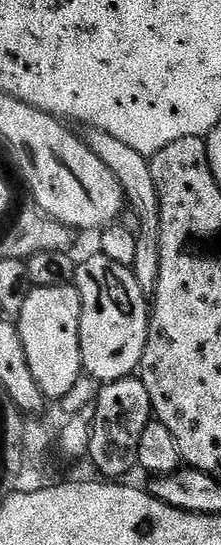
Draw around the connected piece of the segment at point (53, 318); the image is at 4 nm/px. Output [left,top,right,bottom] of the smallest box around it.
[16,285,83,401]

